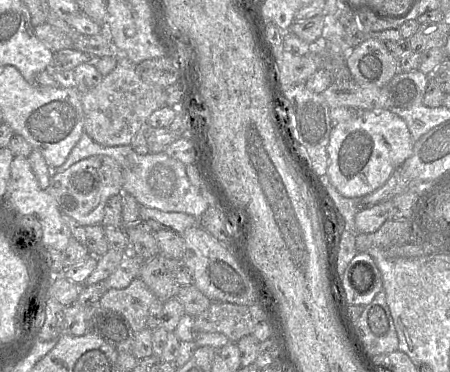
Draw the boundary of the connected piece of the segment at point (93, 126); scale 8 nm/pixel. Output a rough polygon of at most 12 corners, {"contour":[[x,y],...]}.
{"contour":[[125,55],[82,93],[84,132],[128,146],[166,90]]}

